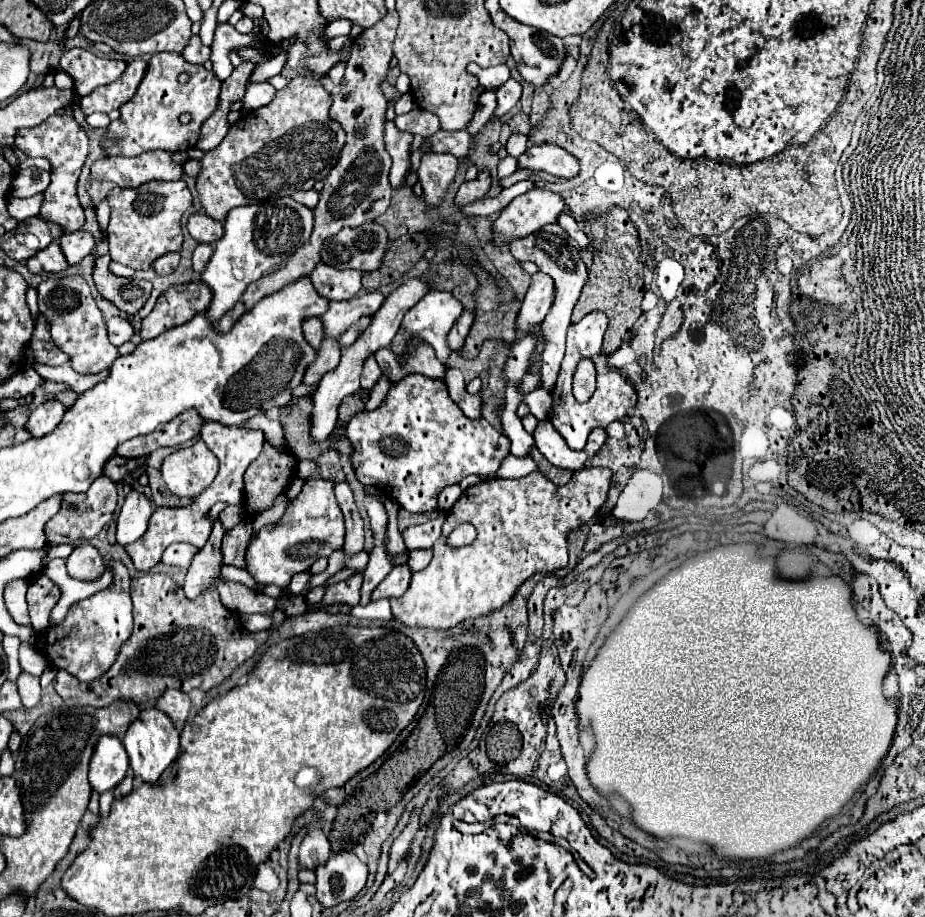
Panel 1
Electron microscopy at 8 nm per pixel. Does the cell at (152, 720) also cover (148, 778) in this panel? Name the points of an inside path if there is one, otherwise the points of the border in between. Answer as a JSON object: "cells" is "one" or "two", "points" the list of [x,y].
{"cells":"one","points":[[158,767]]}

